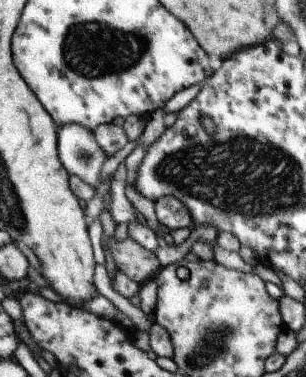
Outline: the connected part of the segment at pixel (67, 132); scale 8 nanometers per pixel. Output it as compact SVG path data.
M77 124L63 126L59 131L59 151L61 151L63 165L67 167L70 175L77 175L85 183L89 183L93 189L98 187L99 183L101 183L99 181L99 173L101 173L101 169L105 165L105 159L108 158L108 154L97 143L97 137L95 137L93 130Z

